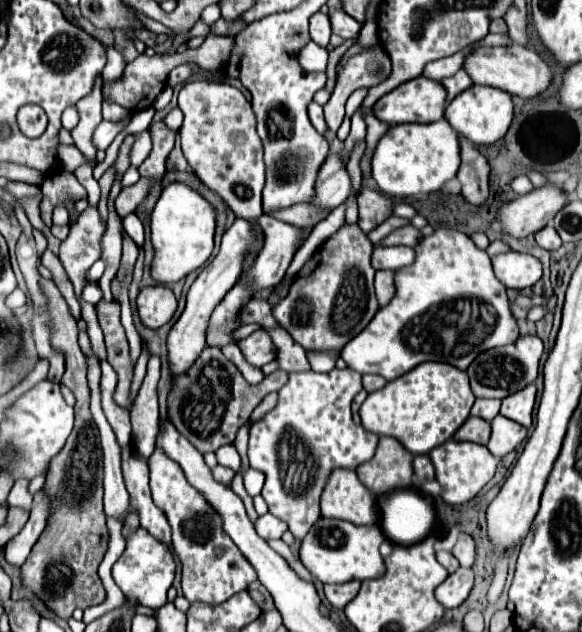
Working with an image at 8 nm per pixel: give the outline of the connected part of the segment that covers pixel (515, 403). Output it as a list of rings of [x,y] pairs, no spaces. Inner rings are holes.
[[[535,384],[525,386],[521,392],[515,392],[513,396],[507,396],[501,404],[501,414],[509,416],[509,420],[529,428],[533,418],[533,406],[535,406]]]

